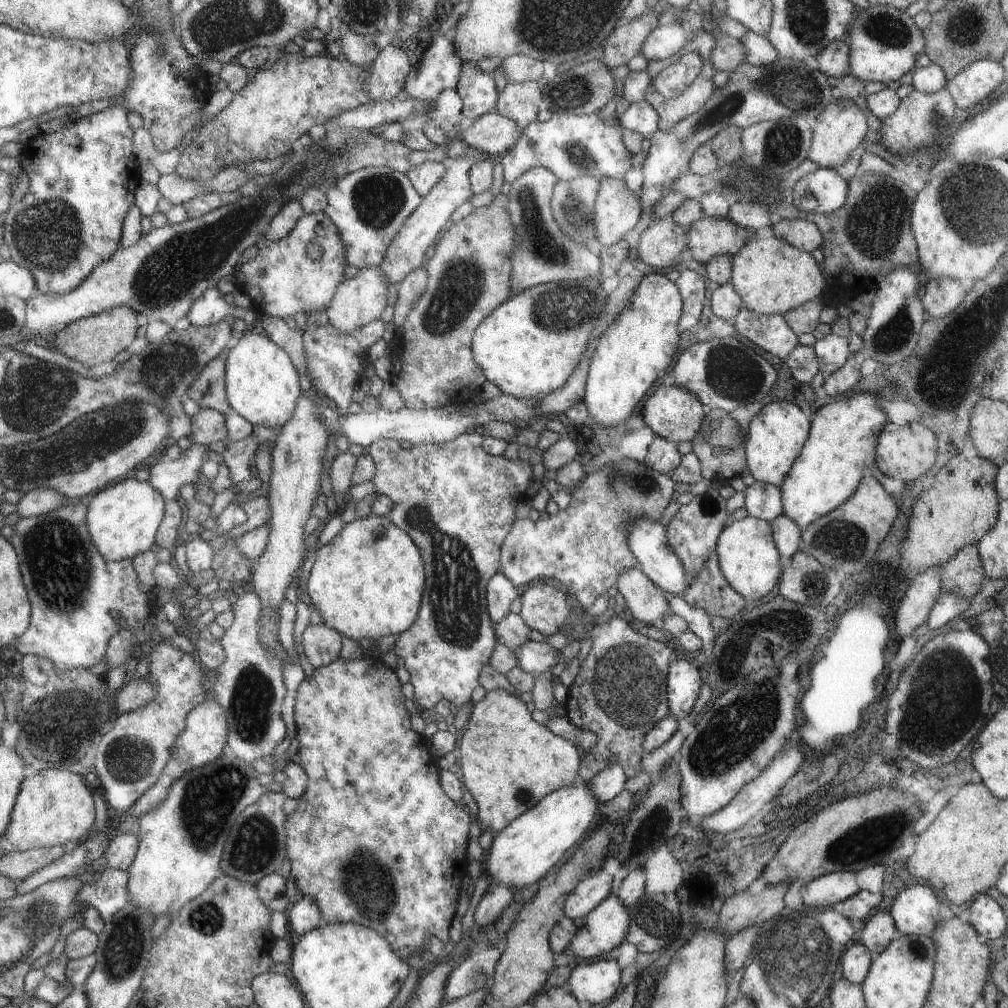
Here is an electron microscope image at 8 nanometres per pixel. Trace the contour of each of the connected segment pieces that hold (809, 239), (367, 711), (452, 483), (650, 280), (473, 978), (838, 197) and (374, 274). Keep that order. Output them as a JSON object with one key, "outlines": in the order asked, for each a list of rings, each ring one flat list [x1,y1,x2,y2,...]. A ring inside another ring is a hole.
{"outlines":[[[775,219,772,223,773,234,788,244,811,253,821,248,822,232,816,224,802,219]],[[365,655,358,659,346,659,340,658,329,664,325,667,320,667,315,669,312,676,308,676,306,680,300,685,297,694,297,725,299,728,299,733,297,738,300,742,299,753,301,756,301,766,309,776,309,785,307,791,298,799,298,807,296,811,290,815,289,823,286,824,288,826,288,836,287,836,287,850,288,850,288,858,290,858,290,862,292,862,292,870,291,874,297,880,297,886,299,890,304,894,308,894,308,896,312,895,316,900,318,900,318,904,320,904,320,908,322,908,322,912,324,916,330,923,347,923,347,922,357,922,360,924,365,924,374,930,378,930,378,932,382,933,382,936,386,936,390,941,390,944,393,945,394,950,404,958,404,960,410,959,415,951,424,951,428,949,428,944,433,940,437,942,438,945,447,943,450,940,450,928,452,928,452,922,454,922,454,918,456,918,456,908,458,908,458,902,460,902,460,898,462,894,462,884,464,884,464,880,466,880,466,876,470,876,470,840,474,840,474,836,470,836,470,828,474,828,474,822,477,821,474,814,470,814,470,808,458,804,456,800,450,798,448,793,444,790,442,786,442,779,440,778,440,765,438,765,438,759,434,753,432,753,432,745,429,740,422,733,419,733,416,729,413,728,413,720,412,714,410,714,410,710,406,708,406,699,407,696,404,696,404,692,402,692,402,682,400,682,400,678,398,678,398,674,396,674,396,670,384,663,382,659,369,659,366,658],[466,810,468,810,468,814,470,814,470,818,472,818,472,824,468,826,468,846,466,846]],[[472,430,446,443,420,443,412,449,402,448,402,442,396,439,380,439,369,447,370,455,377,462,374,486,379,493,389,496,394,504,387,517,413,536,427,564,421,614,417,623,401,634,395,646,397,656,405,660,411,673,411,682,416,688,414,702,425,709,435,708,444,699,453,702,458,709,462,708,471,701,474,688,479,686,478,674,484,664,489,664,489,656,497,646,488,609,489,580,500,570,500,546,513,527,514,508,526,488,534,482,532,465,524,455,521,460,490,455,484,452,481,443,482,436],[514,496,516,504,506,504,506,500]],[[659,273,646,274,640,280,638,288,630,296,628,307,625,307,616,320,604,330,596,340,596,348,590,356,590,366,586,379,586,388,583,399,592,420,604,428,614,428,625,420,636,422,634,419,634,406,646,396,648,389,658,378,668,375,672,363,677,358,680,346,680,330,678,321,682,316,683,300,680,290,674,281]],[[492,944,486,950,468,955,450,976,446,988,446,1003,460,1000,470,992,487,986,501,956,500,950]],[[821,167,796,181,789,202,802,212,830,214,846,202,847,194,848,182,833,169]],[[380,267,362,268,359,276,348,279,338,289,334,302,327,311,329,323,336,326,340,332,356,332,358,328,366,326,381,318,389,305,390,285]]]}

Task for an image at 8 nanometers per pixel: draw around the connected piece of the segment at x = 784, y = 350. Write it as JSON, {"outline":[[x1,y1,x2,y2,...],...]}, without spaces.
{"outline":[[744,307,734,318,735,330,750,342,784,360,799,345,784,315,761,315]]}

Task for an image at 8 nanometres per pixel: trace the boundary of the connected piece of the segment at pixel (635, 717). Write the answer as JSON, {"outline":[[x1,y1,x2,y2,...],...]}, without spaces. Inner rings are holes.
{"outline":[[621,614,613,616,612,620,595,622,593,627,594,628,589,631,590,640,592,640,592,650,588,652,588,656,584,658,584,661,580,665,574,683,568,688,567,699,564,703,566,717,572,722,572,724,574,724,574,726,578,726,578,728,582,728,582,730,590,730,598,735,598,742,584,754,585,759,581,762,579,777,588,783,588,780,592,780,592,777,595,774,598,774,603,768,606,768,606,766,610,766,610,764,621,764,622,768,624,768,624,772,626,772,626,778,633,778,635,775,642,772,642,764,640,764,640,762,642,762,642,757,645,755,644,749,642,748,644,736,646,736,646,734,648,734,648,732,650,732,660,720,669,715,667,701,667,670,671,661,674,659,674,654,672,650,662,642,636,632]]}

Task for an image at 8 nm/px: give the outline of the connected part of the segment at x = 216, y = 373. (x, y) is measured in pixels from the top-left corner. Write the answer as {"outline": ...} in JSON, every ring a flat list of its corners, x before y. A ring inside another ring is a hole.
{"outline":[[226,349,220,356,208,362,202,376,196,380,196,384,190,389,190,398,198,400,199,406,219,410,228,415,232,413,233,406,230,402,227,390,227,368,230,350],[200,390,204,390,204,396,200,400]]}

